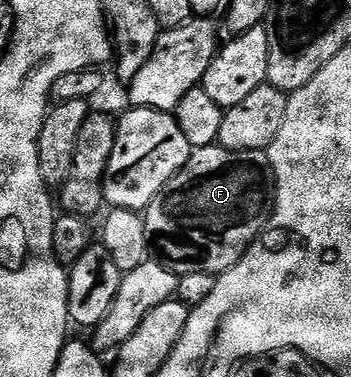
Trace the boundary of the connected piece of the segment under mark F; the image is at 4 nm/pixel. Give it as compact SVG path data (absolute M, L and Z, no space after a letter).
M220 146L200 147L191 154L189 161L183 165L176 174L168 181L168 185L164 185L164 189L160 194L150 202L150 206L144 212L146 221L146 232L150 238L150 245L153 254L156 256L157 262L163 265L175 275L181 277L188 273L208 273L215 277L222 274L230 267L242 260L244 253L257 241L259 235L266 229L271 215L274 214L274 196L276 194L276 184L274 181L274 166L266 151L229 151Z

